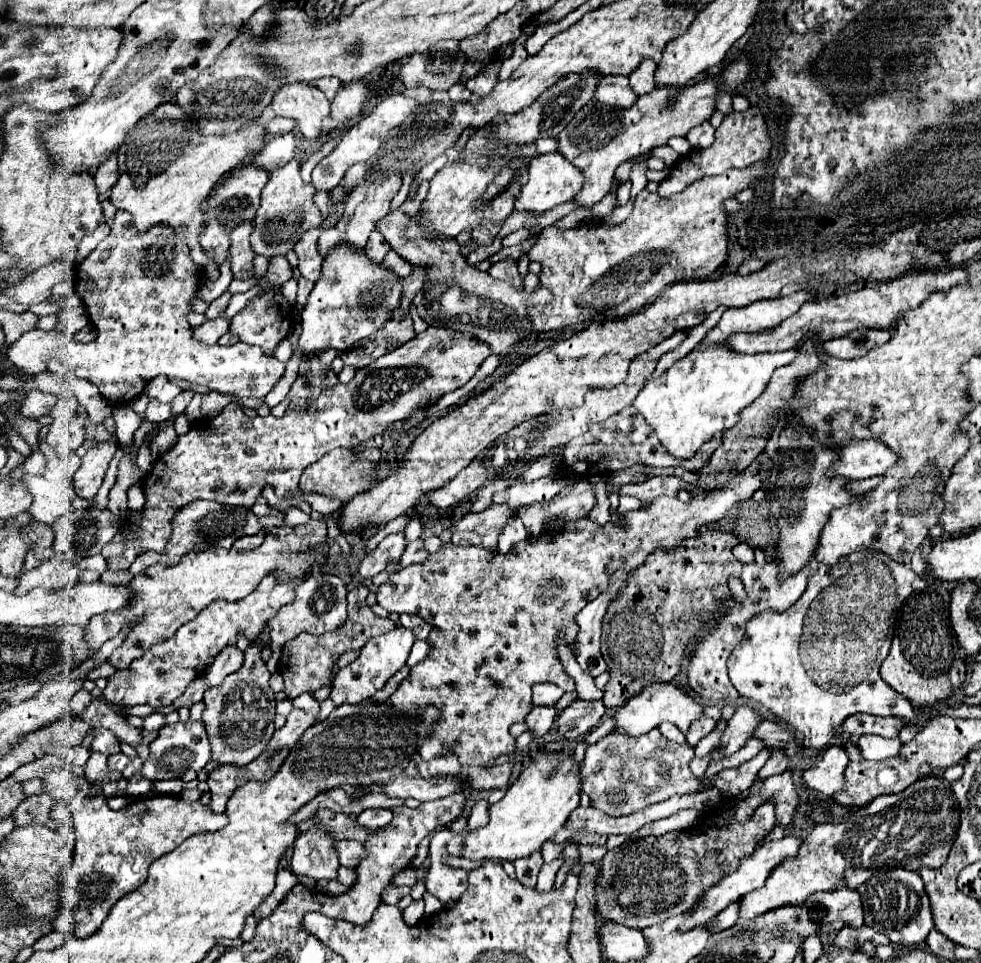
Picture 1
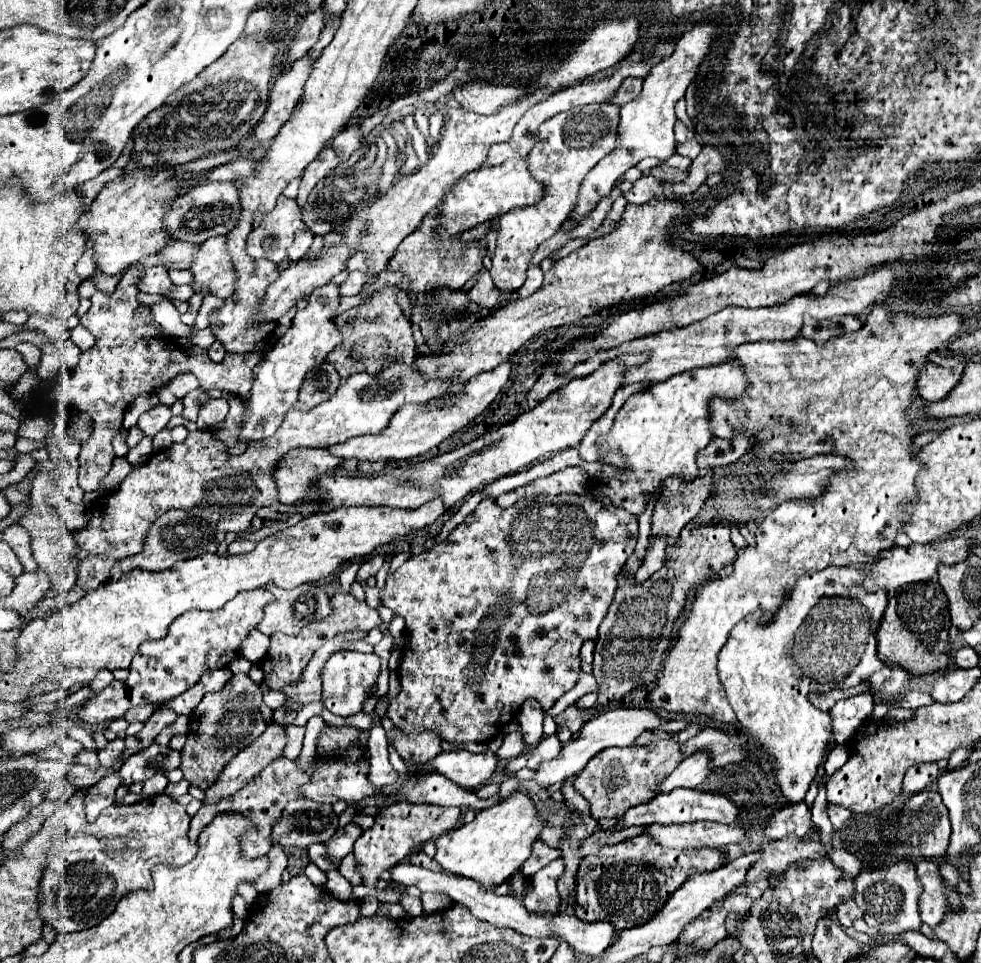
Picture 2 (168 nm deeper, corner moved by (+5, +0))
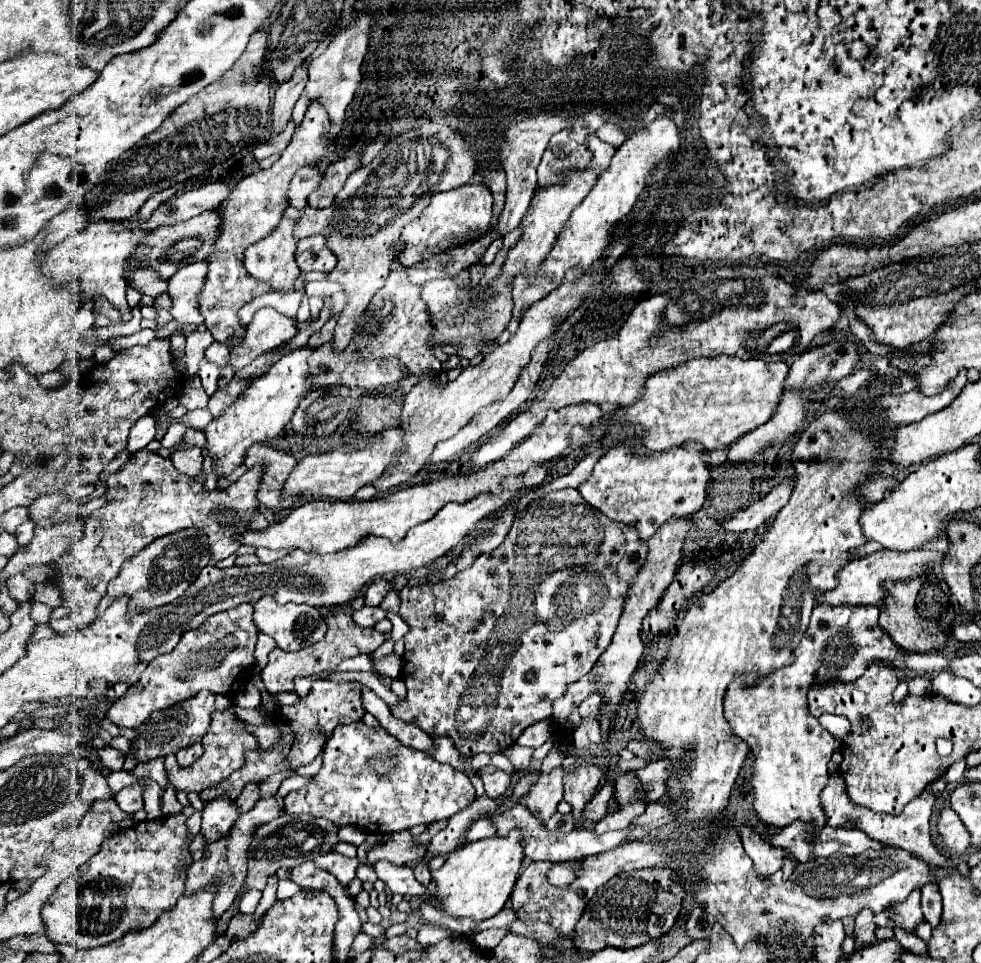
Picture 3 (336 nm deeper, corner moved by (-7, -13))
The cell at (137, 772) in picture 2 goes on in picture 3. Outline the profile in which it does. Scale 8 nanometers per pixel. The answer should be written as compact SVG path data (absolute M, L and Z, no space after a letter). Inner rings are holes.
M142 779L140 783L136 785L130 785L130 787L124 787L122 791L118 791L114 795L114 801L118 803L118 807L124 811L124 813L130 813L134 815L136 811L142 809L142 789L144 789L144 783L148 779Z

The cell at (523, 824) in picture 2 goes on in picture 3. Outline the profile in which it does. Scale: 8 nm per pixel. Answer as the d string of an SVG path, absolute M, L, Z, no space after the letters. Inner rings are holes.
M510 831L508 837L480 839L458 847L448 855L440 869L432 871L432 879L436 881L436 891L432 897L440 901L440 907L436 909L452 919L470 917L476 923L494 917L508 901L522 863L524 853L520 831Z

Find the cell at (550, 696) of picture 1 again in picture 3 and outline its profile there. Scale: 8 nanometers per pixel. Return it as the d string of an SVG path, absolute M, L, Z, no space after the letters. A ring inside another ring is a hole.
M512 745L512 747L508 747L508 749L504 749L502 751L508 759L510 759L510 763L514 765L514 767L518 767L518 769L526 769L528 765L530 765L530 757L532 757L532 749L528 749L528 747L520 747L520 745Z

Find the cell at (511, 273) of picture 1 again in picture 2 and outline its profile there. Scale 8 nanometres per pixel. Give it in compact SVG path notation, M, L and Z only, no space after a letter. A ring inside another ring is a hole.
M592 104L592 106L556 114L554 118L550 118L540 126L540 138L530 152L528 168L532 170L532 176L544 182L548 194L544 202L538 202L536 206L528 206L528 210L512 210L512 214L504 214L504 218L498 218L498 226L496 226L498 242L490 268L496 288L508 292L508 290L518 290L524 284L530 256L540 246L540 242L554 236L560 224L572 214L584 176L604 156L616 150L618 122L620 122L620 106Z

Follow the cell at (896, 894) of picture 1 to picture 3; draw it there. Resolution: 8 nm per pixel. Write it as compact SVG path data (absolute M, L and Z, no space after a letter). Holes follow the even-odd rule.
M914 891L906 901L890 905L884 911L876 913L878 927L902 927L906 931L914 931L922 919L920 891Z

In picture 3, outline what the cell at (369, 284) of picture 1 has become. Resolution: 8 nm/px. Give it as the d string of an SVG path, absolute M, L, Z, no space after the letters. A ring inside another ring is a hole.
M304 347L282 357L268 371L266 377L252 381L252 385L242 395L238 395L234 405L230 405L218 419L208 423L208 427L204 429L206 449L214 461L216 477L230 475L232 469L242 463L244 451L252 443L264 443L268 439L274 439L286 429L300 399L310 391L310 375L306 367L306 357L310 357L310 351L310 347Z

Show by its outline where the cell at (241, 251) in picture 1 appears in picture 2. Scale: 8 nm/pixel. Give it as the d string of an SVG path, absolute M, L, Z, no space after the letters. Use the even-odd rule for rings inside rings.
M214 236L206 240L196 254L196 262L190 268L196 276L194 290L210 286L214 296L230 298L236 288L236 268L228 254L228 236Z

